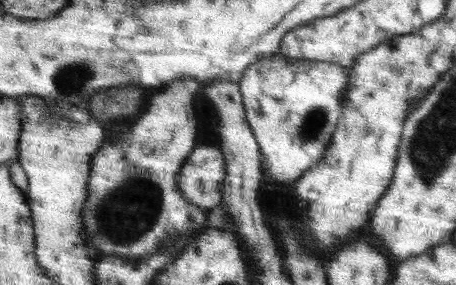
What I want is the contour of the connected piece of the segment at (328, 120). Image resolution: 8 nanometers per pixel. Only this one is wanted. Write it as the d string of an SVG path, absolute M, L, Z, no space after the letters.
M275 55L271 59L263 59L255 61L245 69L242 73L242 79L237 83L241 97L243 100L243 105L245 109L246 121L257 140L259 145L259 150L265 156L265 161L262 163L263 172L264 172L264 183L267 183L267 186L271 186L271 183L295 183L295 181L300 178L304 172L306 172L310 167L317 165L323 153L328 149L332 141L332 133L336 128L336 124L339 122L339 117L342 115L342 105L345 93L347 93L347 82L349 82L349 75L346 72L347 68L342 65L326 61L314 61L314 60L295 60L294 58L283 59Z

